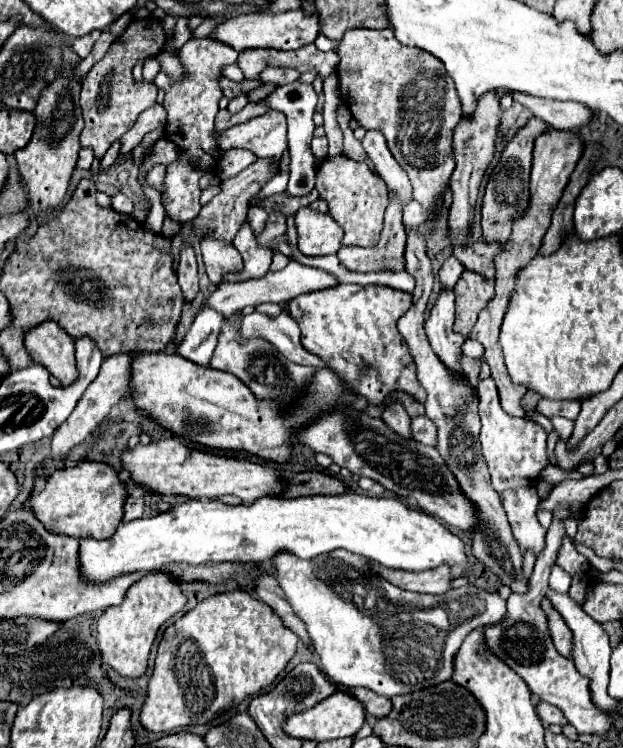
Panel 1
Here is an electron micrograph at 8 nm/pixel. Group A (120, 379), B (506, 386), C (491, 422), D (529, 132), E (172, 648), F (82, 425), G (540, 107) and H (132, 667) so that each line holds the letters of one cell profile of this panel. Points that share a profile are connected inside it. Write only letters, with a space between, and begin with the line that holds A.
A F
B
C
D
E
G
H

